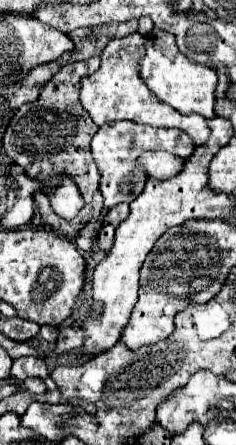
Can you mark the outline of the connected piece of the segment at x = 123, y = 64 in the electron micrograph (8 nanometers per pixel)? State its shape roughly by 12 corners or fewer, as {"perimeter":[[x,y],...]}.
{"perimeter":[[144,36],[110,40],[82,78],[98,126],[116,120],[180,128],[196,146],[208,120],[158,102],[138,76]]}

